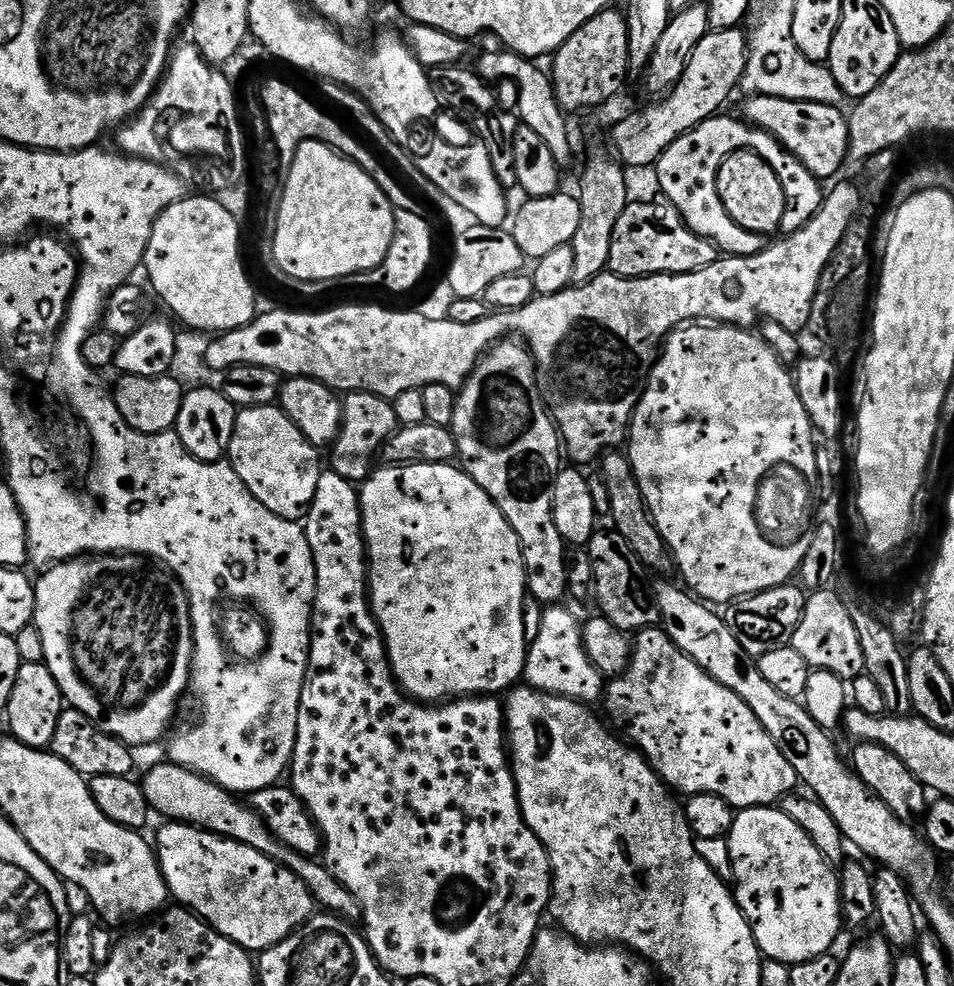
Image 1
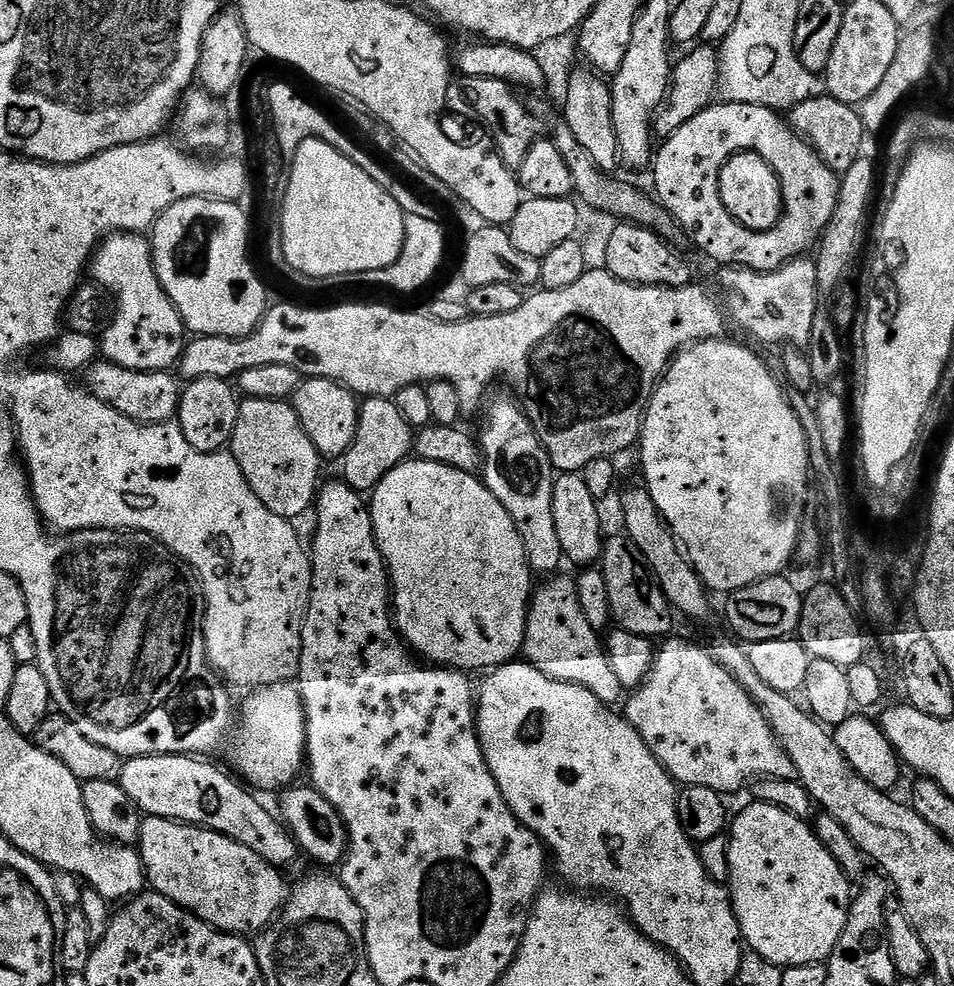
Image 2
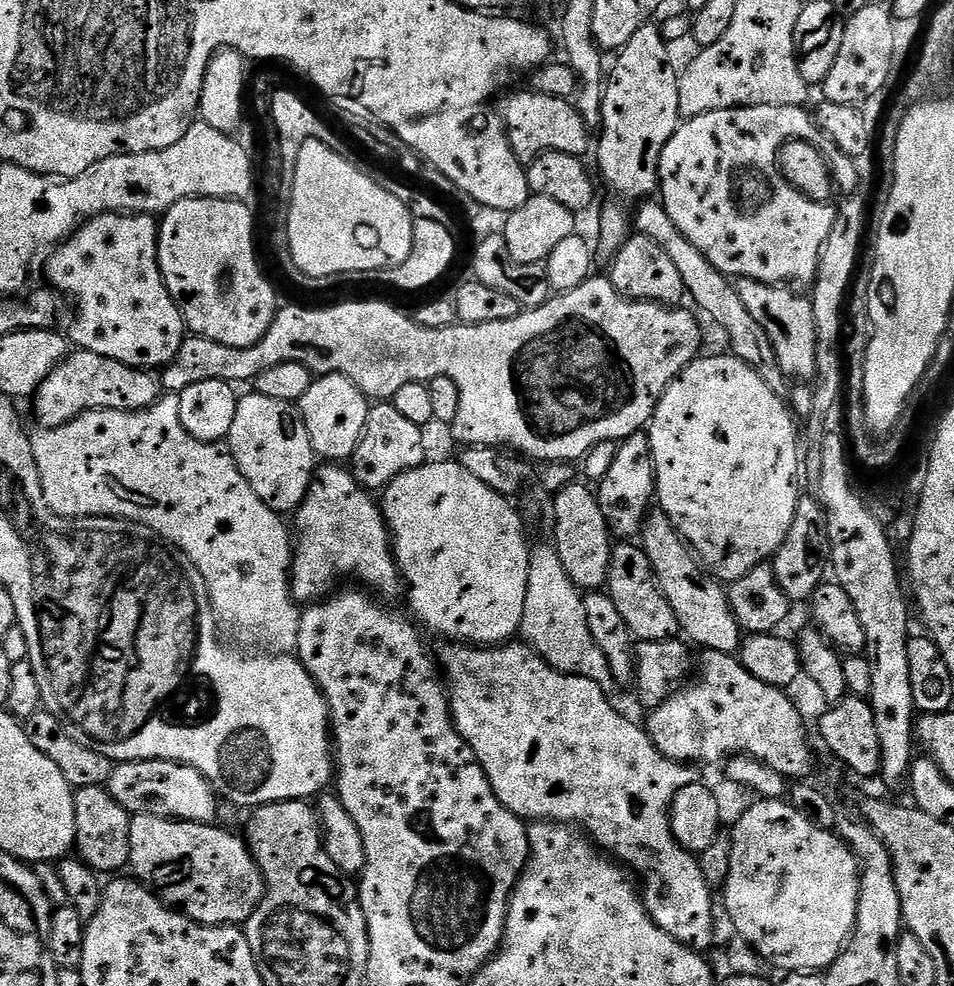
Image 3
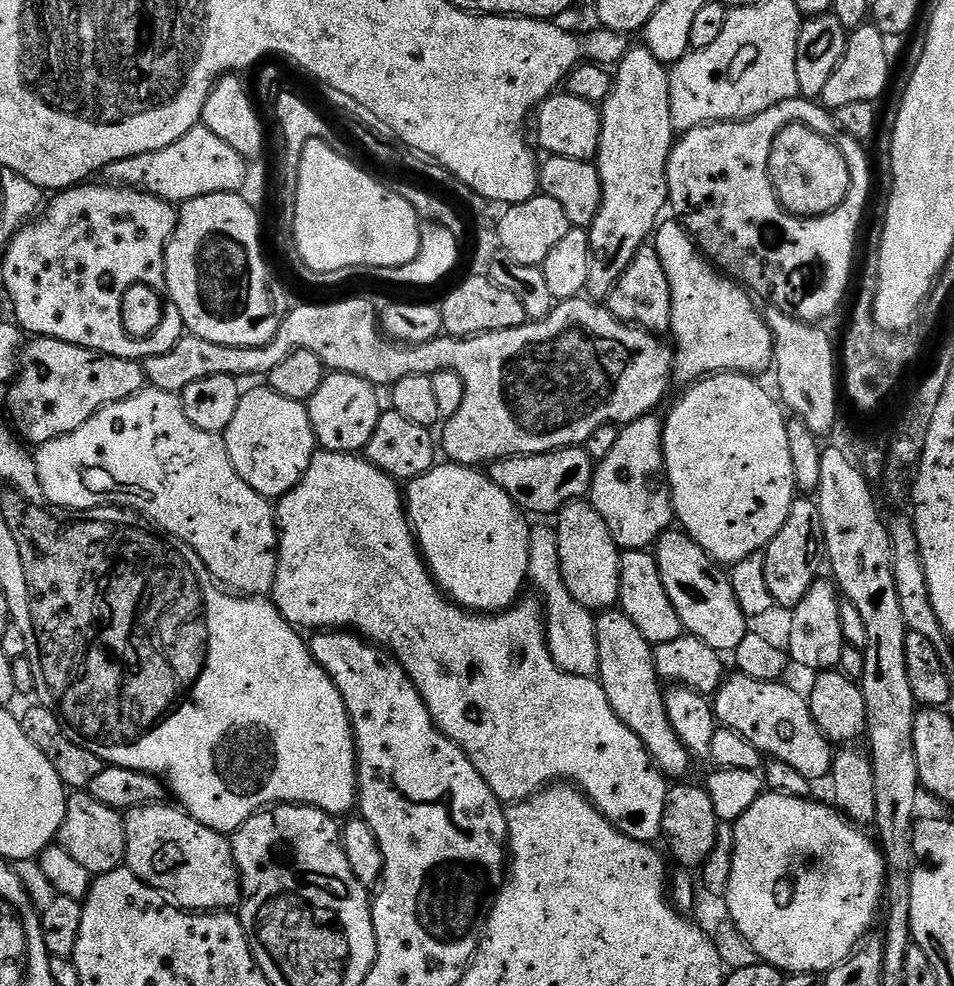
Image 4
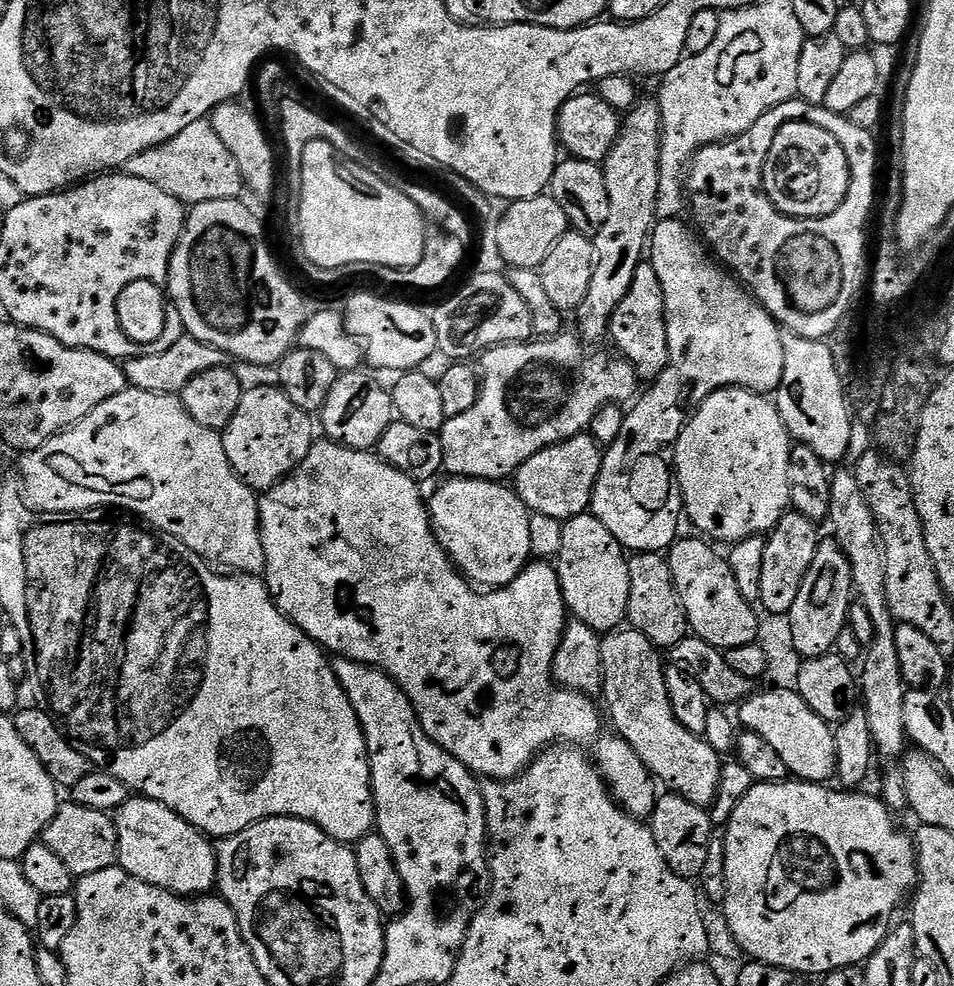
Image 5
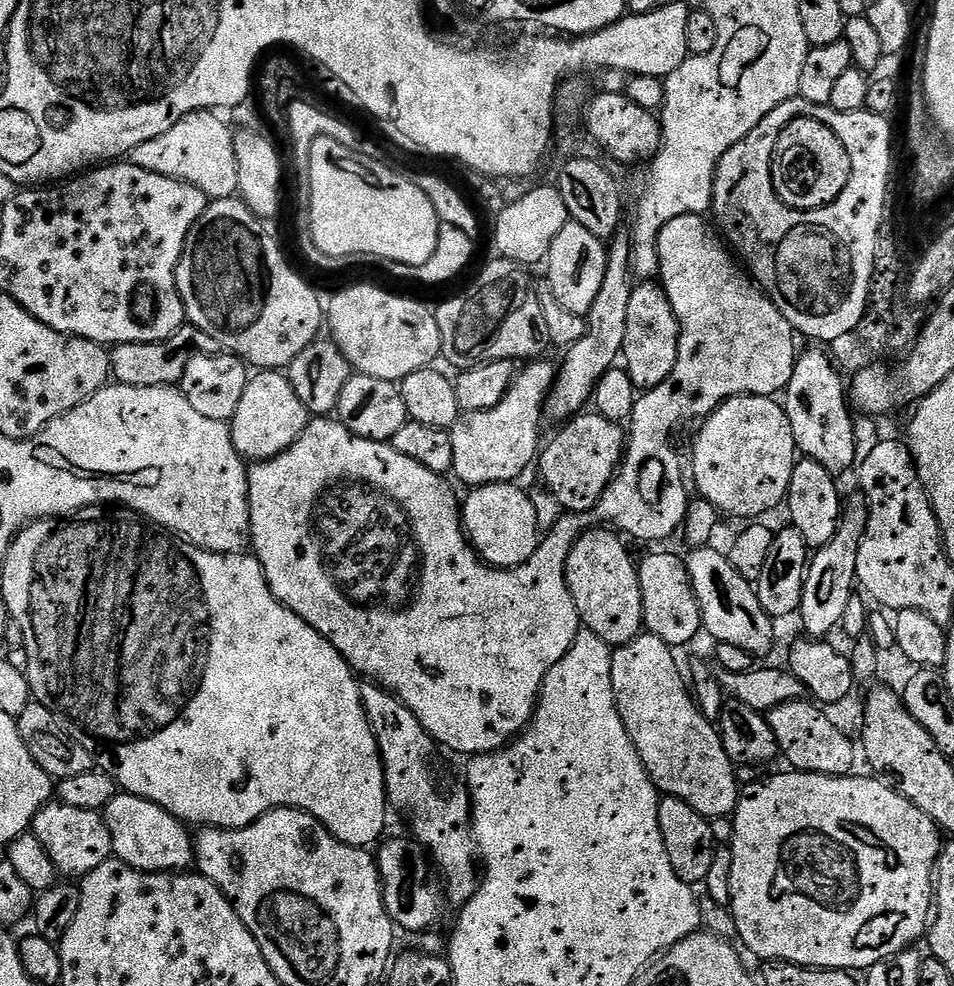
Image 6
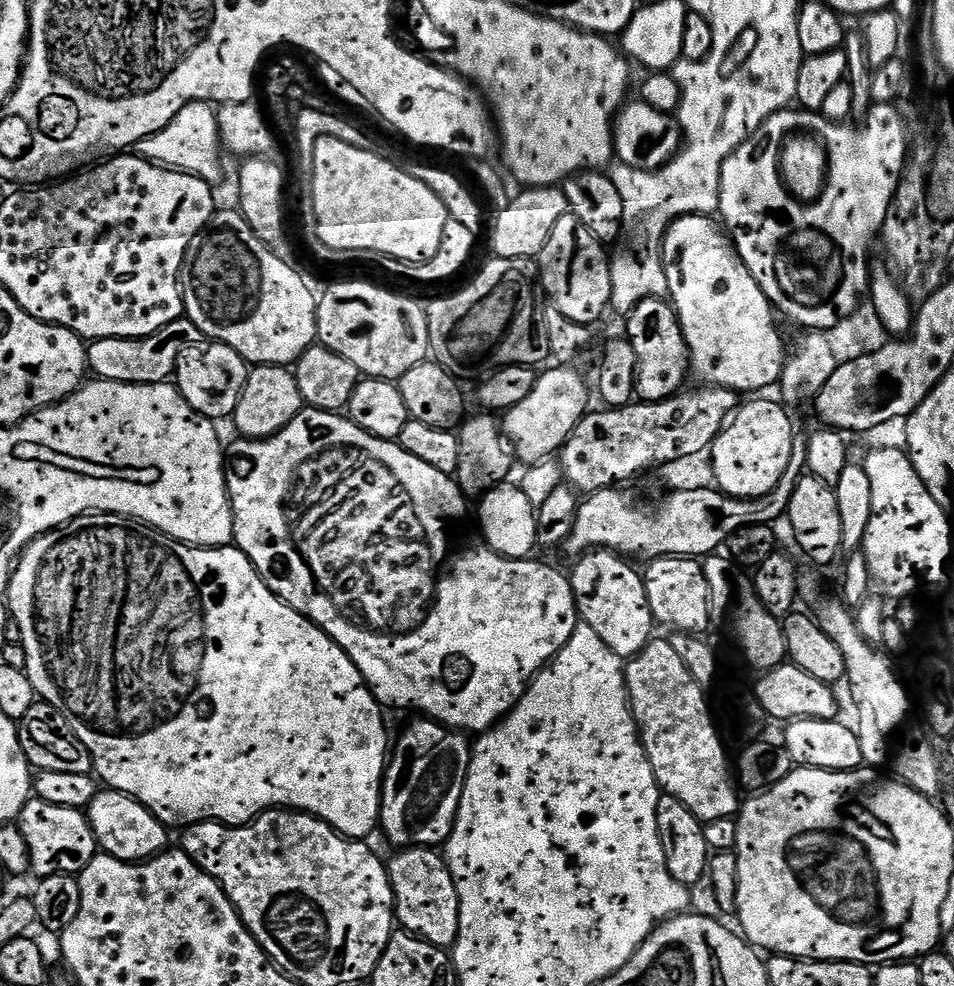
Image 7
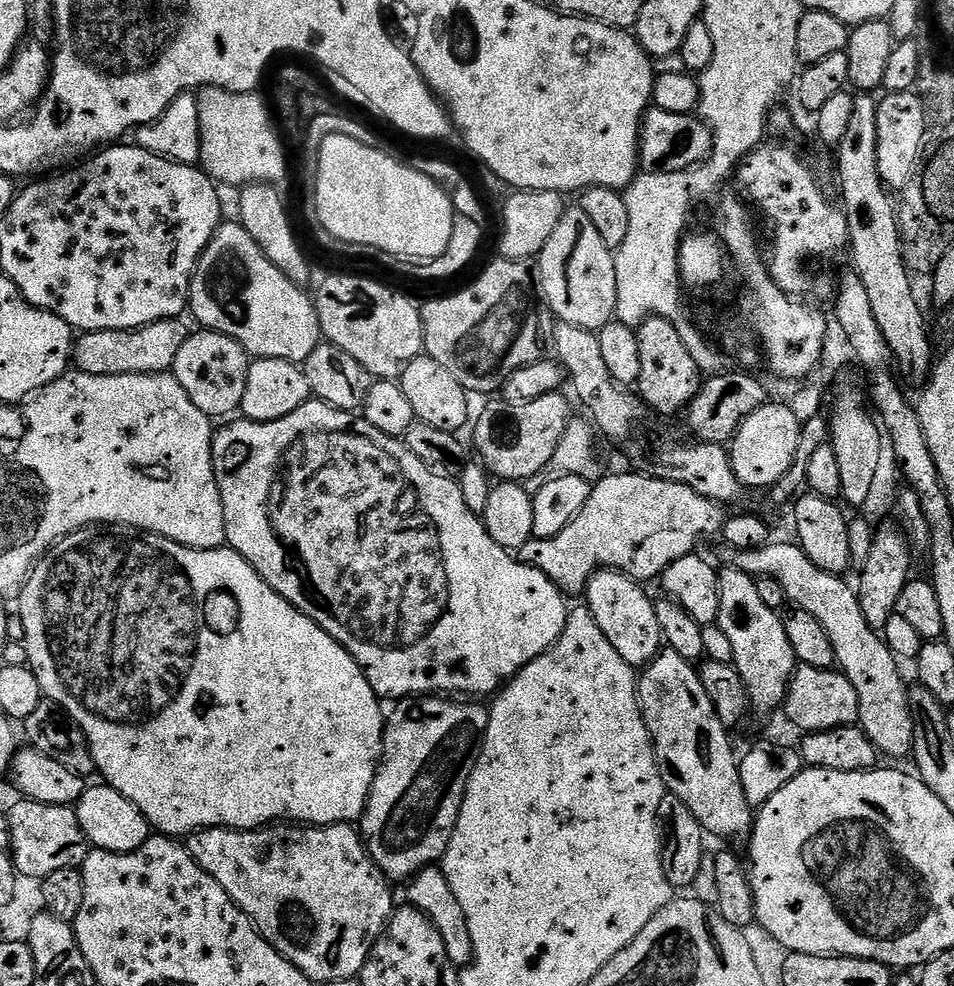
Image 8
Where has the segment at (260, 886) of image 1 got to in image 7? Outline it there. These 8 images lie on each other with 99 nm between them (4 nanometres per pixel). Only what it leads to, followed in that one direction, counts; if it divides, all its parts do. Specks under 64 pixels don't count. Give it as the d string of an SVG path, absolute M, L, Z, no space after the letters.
M111 790L97 791L95 798L88 804L86 815L94 830L99 851L103 855L139 862L151 860L153 856L160 855L169 847L169 829L133 796Z

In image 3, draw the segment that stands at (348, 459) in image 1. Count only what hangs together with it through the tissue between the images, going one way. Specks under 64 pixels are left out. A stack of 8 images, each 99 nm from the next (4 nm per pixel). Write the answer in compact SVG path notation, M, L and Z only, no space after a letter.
M376 402L369 407L366 430L350 458L352 477L376 494L387 488L394 478L420 468L429 459L428 444L424 441L425 429L410 422L390 402Z

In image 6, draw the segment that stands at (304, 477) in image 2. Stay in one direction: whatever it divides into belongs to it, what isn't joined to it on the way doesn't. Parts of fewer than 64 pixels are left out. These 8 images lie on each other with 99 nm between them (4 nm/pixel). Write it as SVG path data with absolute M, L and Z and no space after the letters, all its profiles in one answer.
M260 370L249 379L246 390L242 390L242 402L238 402L238 410L230 422L232 430L232 445L236 452L245 461L259 462L269 460L282 454L292 443L299 438L302 430L307 426L310 414L306 406L294 394L294 386L290 386L287 375L280 370Z

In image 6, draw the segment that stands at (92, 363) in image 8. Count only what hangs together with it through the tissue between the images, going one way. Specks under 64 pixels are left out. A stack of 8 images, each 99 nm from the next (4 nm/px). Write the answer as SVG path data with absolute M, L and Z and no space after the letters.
M185 326L175 332L170 338L158 342L134 342L133 344L118 344L111 349L112 361L111 379L117 384L134 386L158 386L167 388L179 385L182 374L186 370L186 362L190 358L202 354L217 355L221 351L220 343L210 334L191 326Z

